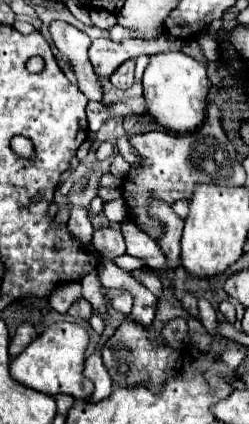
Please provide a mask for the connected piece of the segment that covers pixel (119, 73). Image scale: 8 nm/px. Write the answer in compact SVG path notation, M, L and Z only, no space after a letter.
M128 59L126 63L122 63L122 65L110 75L112 85L118 87L118 89L128 89L128 87L132 87L132 83L134 83L134 65L136 65L136 59Z

